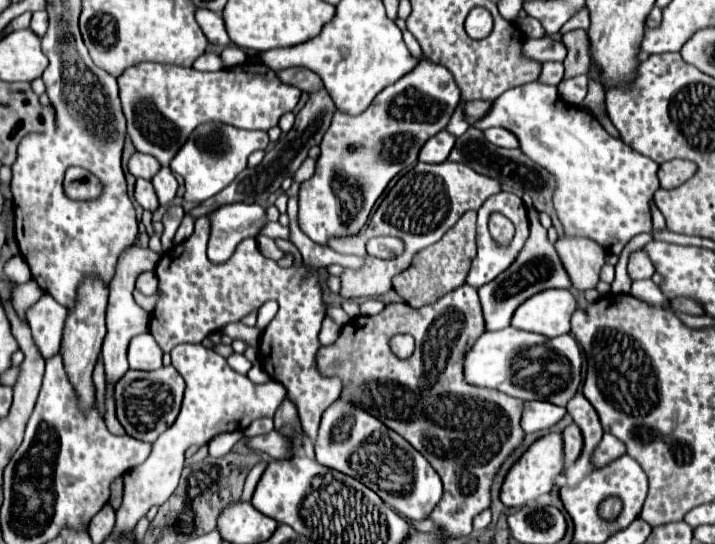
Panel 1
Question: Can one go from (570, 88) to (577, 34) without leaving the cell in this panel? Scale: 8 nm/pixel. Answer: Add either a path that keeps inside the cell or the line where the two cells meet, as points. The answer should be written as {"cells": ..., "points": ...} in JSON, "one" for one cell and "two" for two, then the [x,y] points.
{"cells":"two","points":[[564,79],[576,77],[580,74],[588,74]]}

